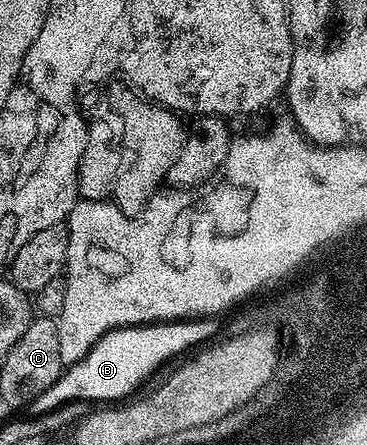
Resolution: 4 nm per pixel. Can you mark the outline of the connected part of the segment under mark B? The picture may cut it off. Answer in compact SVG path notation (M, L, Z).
M212 317L198 319L177 319L173 322L148 323L142 326L128 326L122 329L112 329L95 342L94 347L82 357L68 366L62 376L51 386L46 386L31 403L28 411L32 416L38 417L56 411L67 404L84 403L83 401L95 401L91 403L115 403L129 396L157 367L161 366L171 357L193 347L200 346L203 342L212 340L218 332Z

